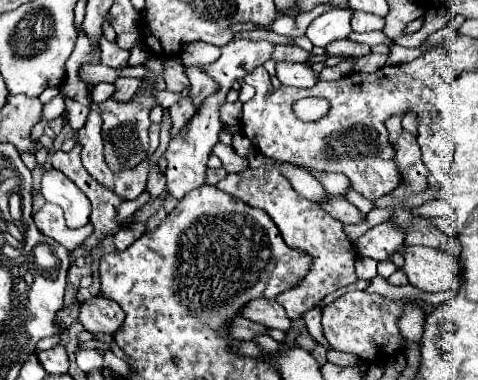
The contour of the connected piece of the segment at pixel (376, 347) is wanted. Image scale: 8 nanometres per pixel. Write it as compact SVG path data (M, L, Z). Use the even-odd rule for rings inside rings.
M347 292L323 310L323 336L335 350L353 352L361 360L377 362L383 356L391 356L399 348L403 348L403 336L397 328L397 322L403 314L403 304L407 302L417 302L427 314L433 310L433 306L423 300L411 300L411 298L391 300L379 294Z

